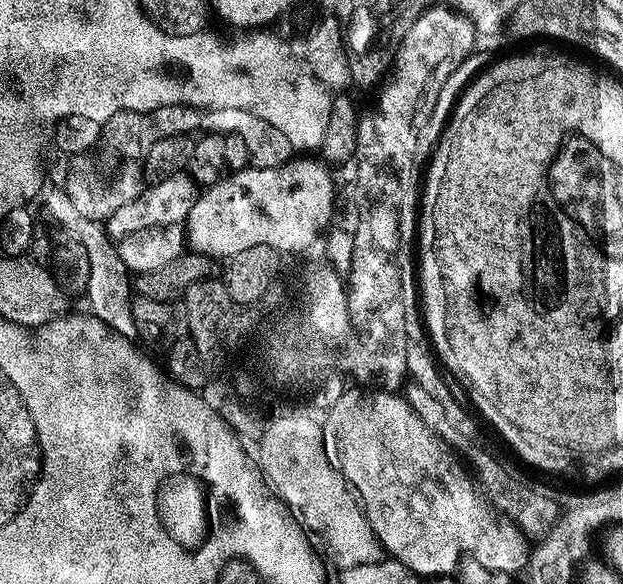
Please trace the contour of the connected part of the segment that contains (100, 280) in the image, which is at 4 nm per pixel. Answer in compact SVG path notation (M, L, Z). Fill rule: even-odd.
M45 183L41 187L39 199L47 214L59 225L57 226L63 233L74 236L82 248L86 250L88 276L87 292L84 295L89 302L87 309L89 313L103 323L109 330L130 340L136 335L134 322L132 318L132 288L130 285L130 276L118 254L114 251L113 245L109 240L107 233L95 222L87 221L85 217L79 215L74 210L74 204L70 198L63 192L63 187L56 184Z

